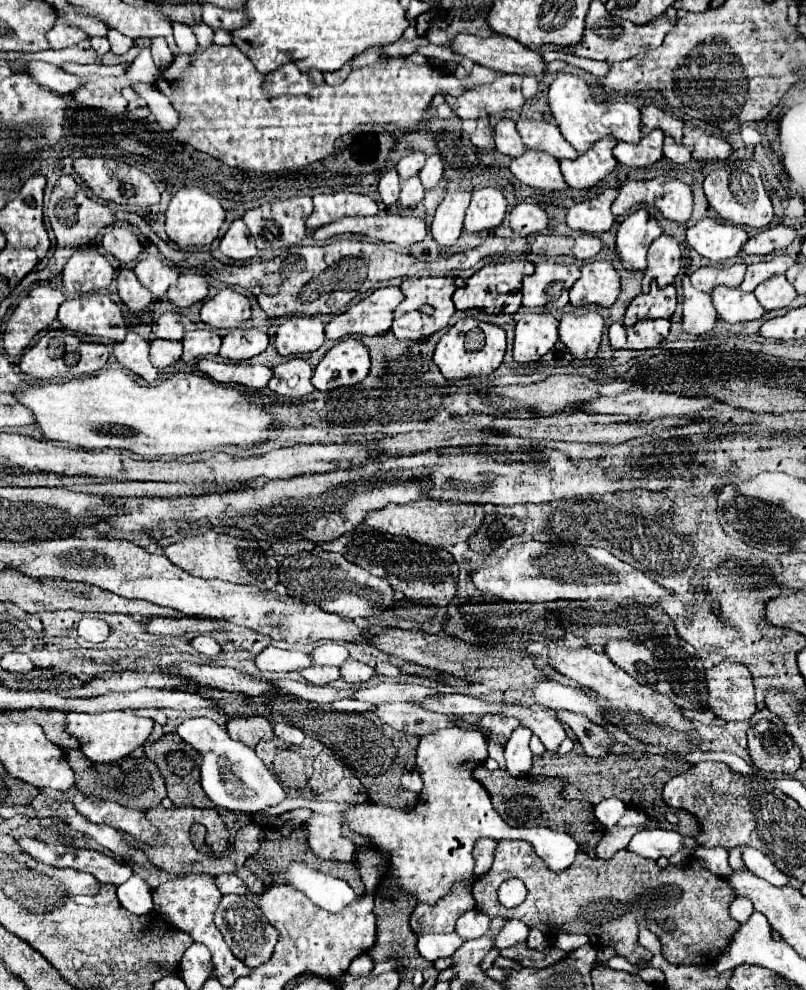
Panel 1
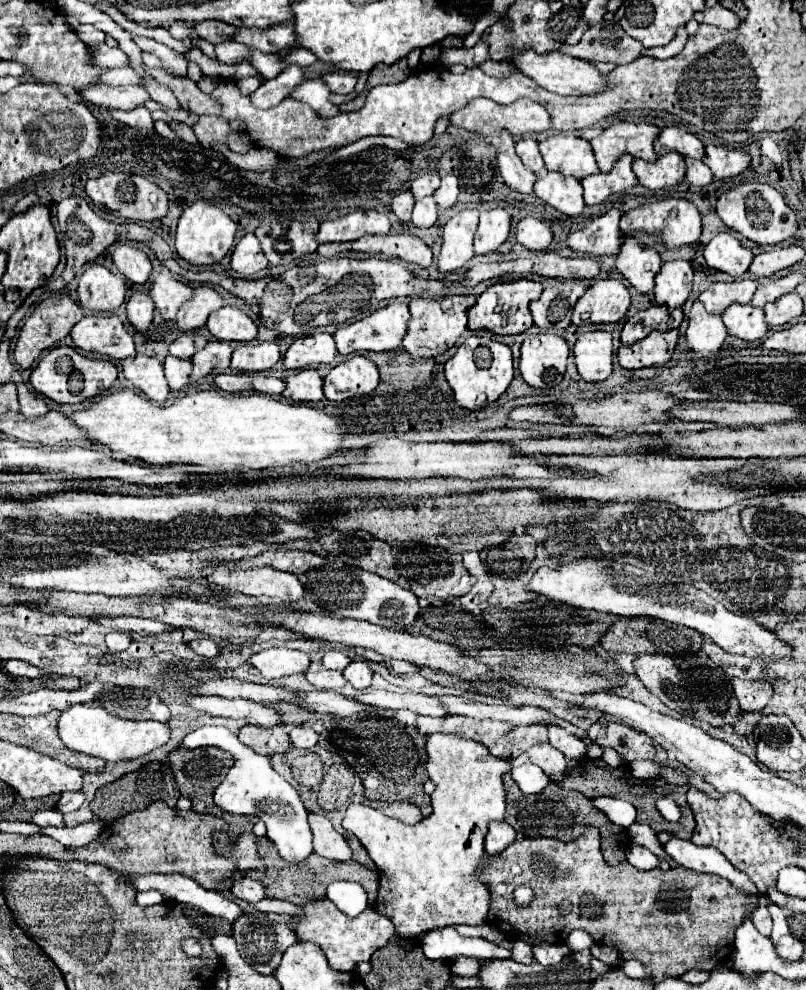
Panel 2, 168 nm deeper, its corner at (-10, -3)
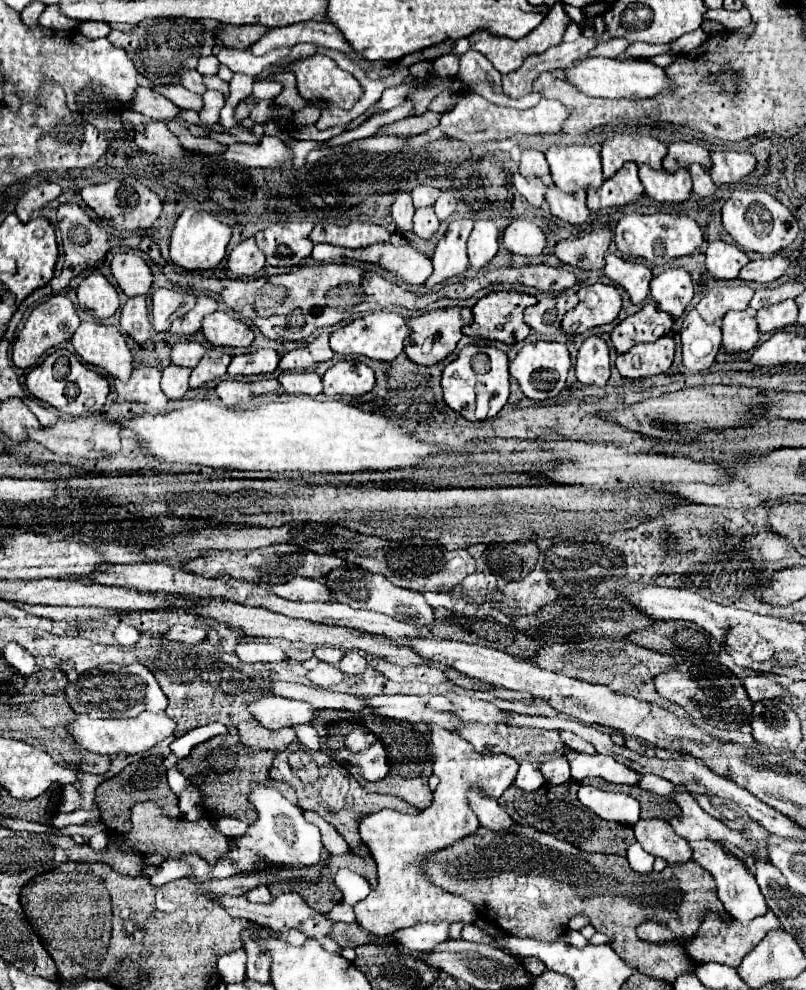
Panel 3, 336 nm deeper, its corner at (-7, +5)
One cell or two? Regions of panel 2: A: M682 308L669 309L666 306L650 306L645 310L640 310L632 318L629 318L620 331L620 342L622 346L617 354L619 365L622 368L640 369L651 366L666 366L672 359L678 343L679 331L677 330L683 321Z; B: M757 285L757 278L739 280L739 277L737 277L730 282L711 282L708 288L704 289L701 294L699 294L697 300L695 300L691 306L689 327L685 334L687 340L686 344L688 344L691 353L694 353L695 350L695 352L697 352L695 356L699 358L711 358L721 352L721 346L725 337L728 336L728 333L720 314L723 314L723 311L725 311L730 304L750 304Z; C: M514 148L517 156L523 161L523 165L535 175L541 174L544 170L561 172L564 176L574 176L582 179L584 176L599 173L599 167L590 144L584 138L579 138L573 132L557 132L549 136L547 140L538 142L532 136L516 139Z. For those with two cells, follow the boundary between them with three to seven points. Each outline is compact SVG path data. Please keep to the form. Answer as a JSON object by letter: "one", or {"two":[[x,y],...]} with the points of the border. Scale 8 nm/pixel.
{"A":{"two":[[676,329],[674,327],[663,330],[654,329],[644,338],[633,343],[623,344]]},"B":{"two":[[698,297],[701,304],[708,311],[719,315]]},"C":{"two":[[538,142],[538,150],[546,169]]}}

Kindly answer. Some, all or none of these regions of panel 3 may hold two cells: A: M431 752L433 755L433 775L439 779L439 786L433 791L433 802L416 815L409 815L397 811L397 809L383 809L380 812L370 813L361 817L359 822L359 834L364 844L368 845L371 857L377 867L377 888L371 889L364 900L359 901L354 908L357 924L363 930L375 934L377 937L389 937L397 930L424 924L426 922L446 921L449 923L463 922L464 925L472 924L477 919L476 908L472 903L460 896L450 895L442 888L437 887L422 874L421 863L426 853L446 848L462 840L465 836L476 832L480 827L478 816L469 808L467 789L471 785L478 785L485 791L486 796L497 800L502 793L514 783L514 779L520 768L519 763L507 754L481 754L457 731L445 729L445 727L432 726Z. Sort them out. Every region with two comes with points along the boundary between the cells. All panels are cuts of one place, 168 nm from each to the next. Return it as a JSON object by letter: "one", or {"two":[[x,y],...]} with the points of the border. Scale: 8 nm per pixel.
{"A":"one"}

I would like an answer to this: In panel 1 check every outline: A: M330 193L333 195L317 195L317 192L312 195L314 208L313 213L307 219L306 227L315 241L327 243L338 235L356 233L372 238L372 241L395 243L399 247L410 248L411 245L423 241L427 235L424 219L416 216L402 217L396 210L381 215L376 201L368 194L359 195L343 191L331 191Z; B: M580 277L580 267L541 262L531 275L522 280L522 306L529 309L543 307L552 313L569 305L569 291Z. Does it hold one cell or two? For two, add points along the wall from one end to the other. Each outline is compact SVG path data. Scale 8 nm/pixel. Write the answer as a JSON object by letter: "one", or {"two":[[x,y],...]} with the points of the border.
{"A":{"two":[[379,214],[370,216],[342,216],[311,233]]},"B":"one"}

